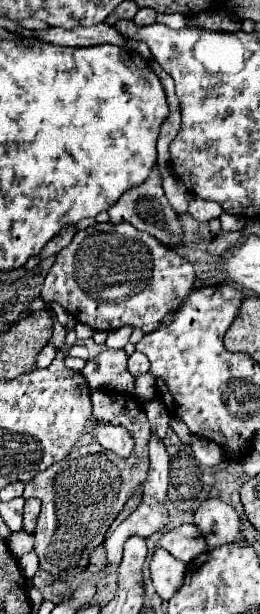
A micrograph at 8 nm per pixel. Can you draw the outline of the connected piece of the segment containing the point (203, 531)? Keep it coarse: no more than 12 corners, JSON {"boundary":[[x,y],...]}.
{"boundary":[[204,501],[194,523],[208,549],[244,541],[236,511]]}

